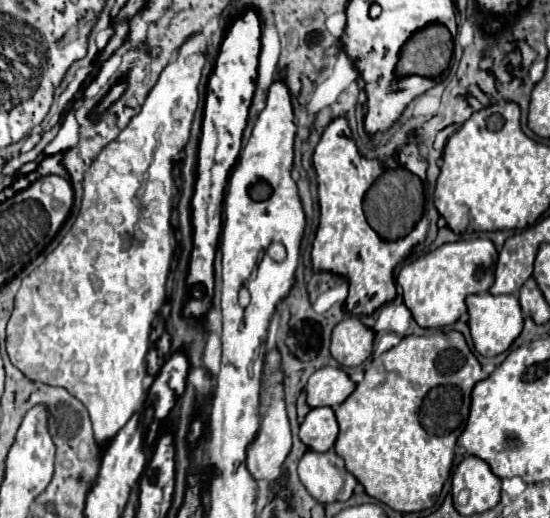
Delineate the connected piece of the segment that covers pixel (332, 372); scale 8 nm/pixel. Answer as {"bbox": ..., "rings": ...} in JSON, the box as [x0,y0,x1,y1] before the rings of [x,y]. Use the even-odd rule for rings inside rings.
{"bbox":[306,367,354,409],"rings":[[[322,367],[312,373],[306,385],[306,403],[310,409],[336,407],[354,391],[350,377],[338,367]]]}

